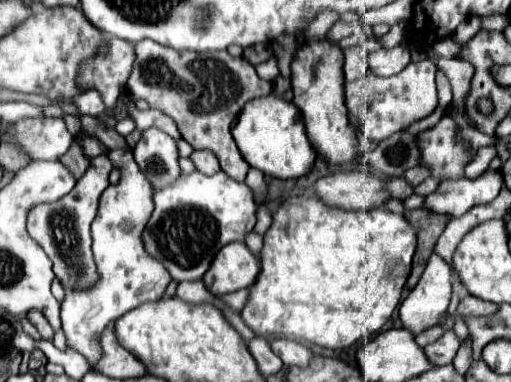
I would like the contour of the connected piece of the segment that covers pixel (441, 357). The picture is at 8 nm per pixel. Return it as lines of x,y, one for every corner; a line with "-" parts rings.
447,330
443,338
439,338
437,342
425,346
425,352
427,352
427,358
431,364
435,366
445,366
445,364
451,364
455,354
459,350
459,340
455,336
455,332

